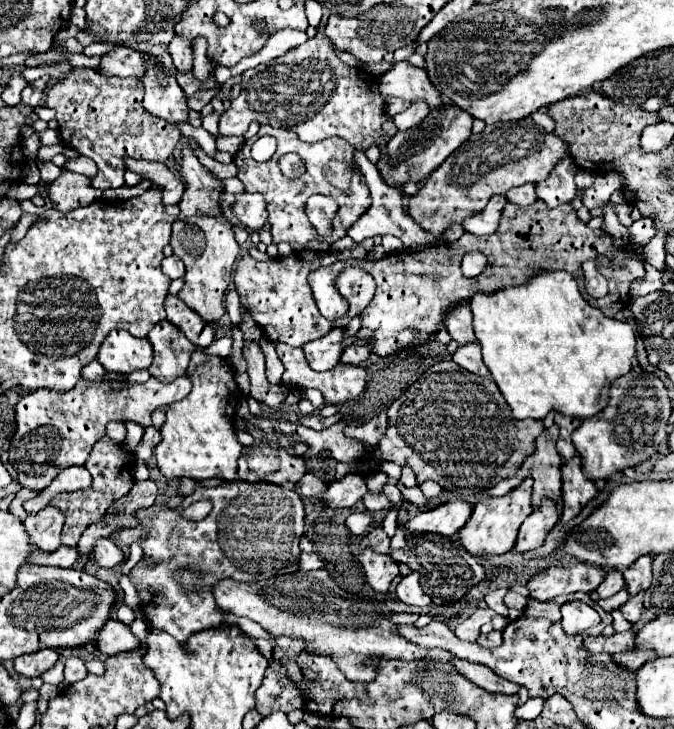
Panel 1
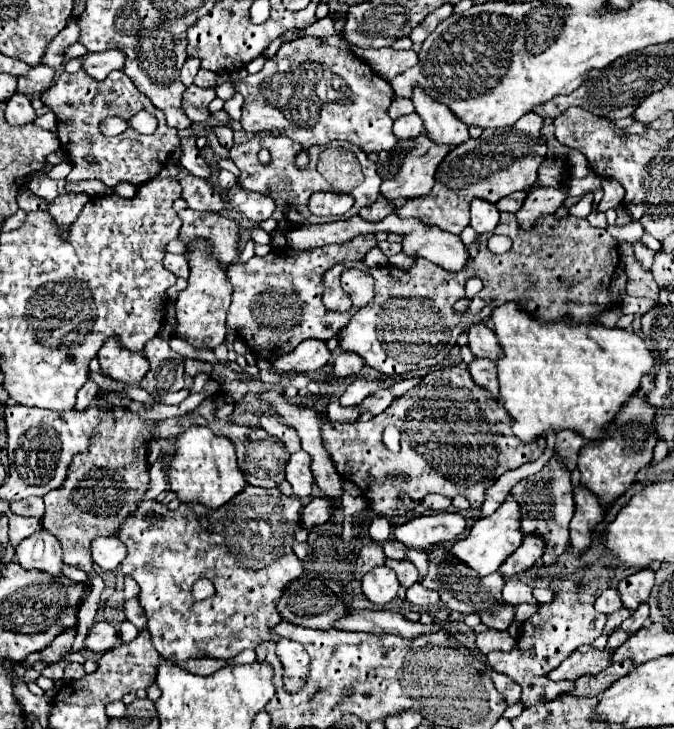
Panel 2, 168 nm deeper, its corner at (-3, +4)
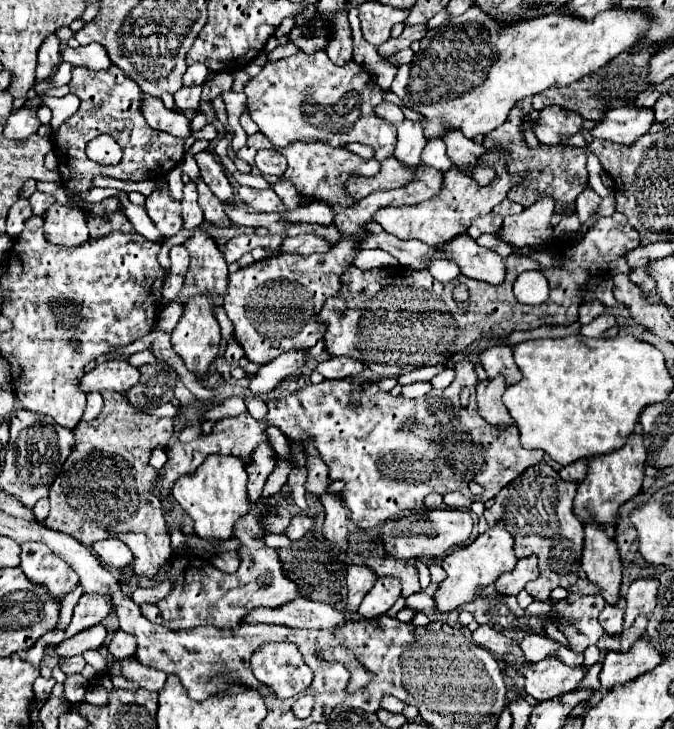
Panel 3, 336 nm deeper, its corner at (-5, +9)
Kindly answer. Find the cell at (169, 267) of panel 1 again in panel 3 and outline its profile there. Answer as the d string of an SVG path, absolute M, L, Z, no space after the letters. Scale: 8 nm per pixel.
M176 245L176 247L172 247L172 249L170 249L170 261L172 261L170 273L184 275L184 273L188 271L190 257L188 257L188 251L184 249L184 245Z

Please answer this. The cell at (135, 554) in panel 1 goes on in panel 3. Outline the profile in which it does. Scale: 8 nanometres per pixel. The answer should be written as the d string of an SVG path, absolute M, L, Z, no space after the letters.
M162 585L162 587L158 587L156 591L154 589L142 589L142 587L138 587L134 593L132 593L132 599L140 605L140 603L156 603L158 599L162 599L162 595L166 595L168 593L168 587L170 585Z

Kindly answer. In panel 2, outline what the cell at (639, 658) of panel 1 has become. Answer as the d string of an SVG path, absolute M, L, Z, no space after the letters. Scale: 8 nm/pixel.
M616 662L612 666L608 666L606 670L598 672L596 676L586 676L586 678L578 678L578 682L574 682L574 690L570 692L572 696L598 696L600 692L604 692L608 686L612 686L616 680L620 680L622 676L626 676L630 672L630 662Z

